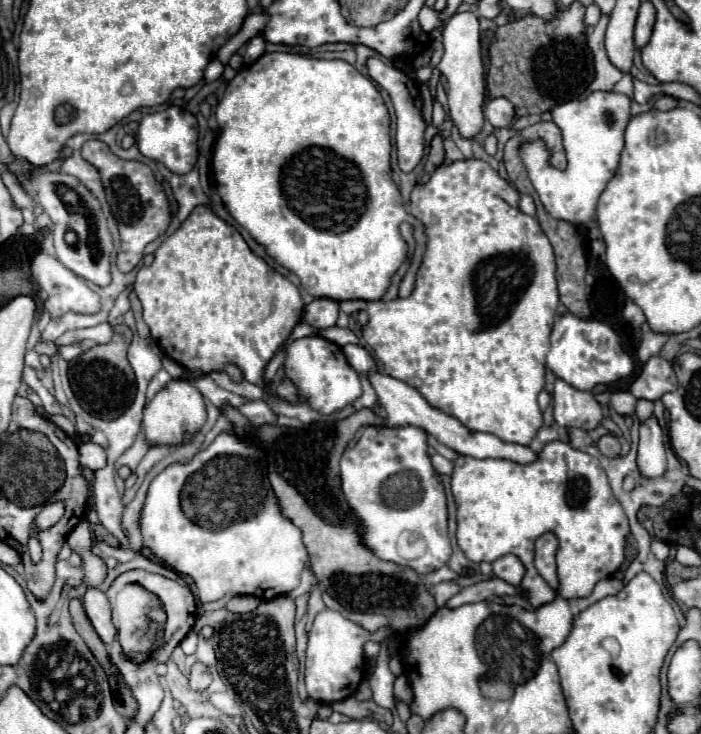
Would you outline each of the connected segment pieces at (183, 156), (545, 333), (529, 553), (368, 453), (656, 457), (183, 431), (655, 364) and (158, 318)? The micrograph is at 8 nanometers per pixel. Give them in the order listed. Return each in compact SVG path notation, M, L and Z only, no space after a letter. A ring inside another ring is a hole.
M168 107L164 111L150 113L140 121L136 143L144 157L164 163L172 173L188 173L194 169L198 159L198 121L190 111L180 107Z
M462 159L450 165L442 165L434 171L430 181L426 185L416 185L412 191L412 203L410 213L422 221L424 231L428 235L426 251L422 257L422 265L416 273L416 287L406 299L396 301L372 301L368 303L368 323L362 329L362 335L366 343L374 349L376 357L384 365L384 373L388 373L394 379L400 379L412 387L416 387L430 405L444 409L446 413L452 413L456 419L460 419L468 429L492 433L500 437L506 443L520 443L530 445L530 441L536 437L536 431L542 425L542 413L538 409L538 393L544 389L544 359L548 353L548 337L552 331L552 323L558 309L558 287L556 287L556 263L554 263L554 251L544 237L544 231L540 229L538 221L526 213L520 211L520 193L502 179L486 161L480 159Z
M552 441L544 445L544 449L538 453L538 459L528 465L520 465L506 459L474 459L460 455L460 459L454 461L452 493L458 505L456 539L460 549L474 563L482 561L492 563L508 553L516 555L526 565L526 577L522 581L522 589L526 591L526 597L534 607L552 603L556 595L562 595L564 599L588 597L594 585L600 579L610 577L624 561L626 535L630 533L628 517L614 499L612 489L608 485L608 477L598 465L598 461L588 453L572 449L568 443ZM544 533L554 533L558 537L558 553L556 553L558 581L560 581L558 589L552 589L534 567L534 541Z
M364 427L354 447L348 447L340 459L342 489L348 505L364 525L364 543L384 561L412 567L416 573L432 573L448 563L452 547L448 539L448 503L442 479L428 455L428 435L420 427Z
M652 415L640 425L638 445L638 469L644 477L660 477L666 469L666 455L662 445L662 429L658 419Z
M174 379L166 383L156 397L146 405L142 427L146 433L146 441L150 445L162 445L162 447L178 447L182 443L188 443L206 423L206 405L202 393L184 379Z
M654 355L648 359L648 363L644 363L640 375L632 381L630 393L636 399L656 401L664 393L674 391L676 385L678 385L678 381L676 381L674 373L672 373L672 381L670 381L670 363L666 359L662 359L660 355Z
M198 205L190 217L160 243L154 253L154 263L138 271L134 289L144 307L144 321L152 337L158 339L160 349L170 359L188 367L192 373L224 369L224 365L232 361L250 383L262 383L264 367L302 319L304 309L298 289L262 257L252 253L244 237L206 205Z

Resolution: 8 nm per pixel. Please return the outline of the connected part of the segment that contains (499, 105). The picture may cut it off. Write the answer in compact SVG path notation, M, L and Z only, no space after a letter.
M504 97L492 99L484 107L484 117L492 123L492 127L508 127L514 121L514 109L512 103Z

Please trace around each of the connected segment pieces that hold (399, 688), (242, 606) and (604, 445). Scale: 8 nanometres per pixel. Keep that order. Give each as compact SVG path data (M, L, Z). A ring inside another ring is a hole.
M405 675L396 677L394 682L394 696L401 701L412 701L412 687Z
M234 595L234 597L228 601L226 609L232 611L232 613L250 613L252 609L256 609L254 597L248 597L248 595Z
M604 435L604 437L600 437L600 439L598 439L598 449L600 449L602 455L606 455L606 457L610 457L610 459L620 455L620 443L618 443L618 439L616 439L614 435Z

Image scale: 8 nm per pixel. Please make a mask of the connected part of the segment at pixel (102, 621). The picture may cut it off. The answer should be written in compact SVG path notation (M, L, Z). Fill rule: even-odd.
M88 589L84 599L82 599L84 611L90 619L90 623L94 625L96 633L100 635L100 639L110 645L116 637L116 627L112 625L112 613L110 613L110 603L106 599L106 595L98 589Z

